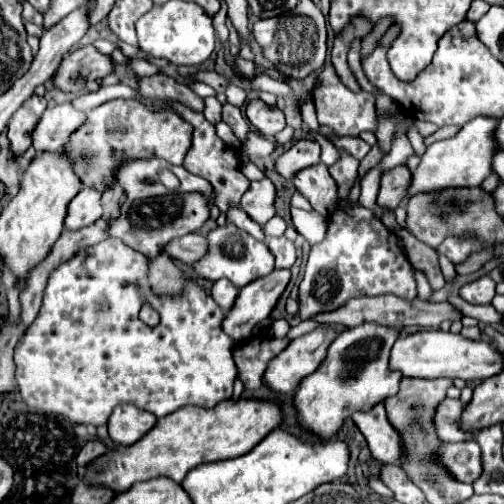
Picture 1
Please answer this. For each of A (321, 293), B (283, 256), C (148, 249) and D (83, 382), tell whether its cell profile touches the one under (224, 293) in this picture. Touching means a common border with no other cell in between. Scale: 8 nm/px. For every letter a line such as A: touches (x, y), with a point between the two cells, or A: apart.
A: apart
B: apart
C: apart
D: touches (217, 303)

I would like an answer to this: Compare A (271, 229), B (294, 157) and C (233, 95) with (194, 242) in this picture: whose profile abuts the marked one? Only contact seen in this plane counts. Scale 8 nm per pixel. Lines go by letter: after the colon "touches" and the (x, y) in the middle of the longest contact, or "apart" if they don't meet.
A: apart
B: apart
C: apart

